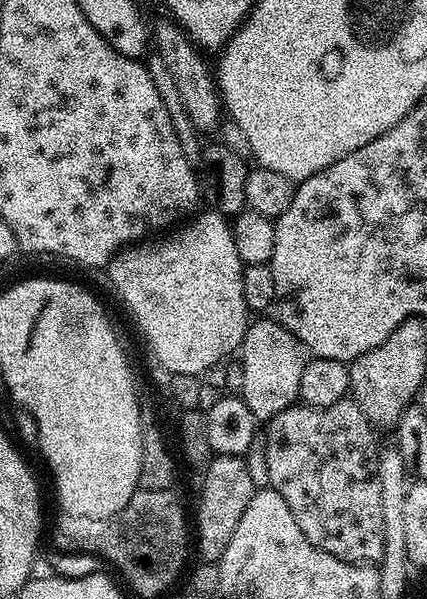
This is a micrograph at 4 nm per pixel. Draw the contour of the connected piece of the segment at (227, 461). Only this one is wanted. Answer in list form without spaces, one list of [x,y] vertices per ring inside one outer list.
[[[217,456],[203,472],[201,499],[197,502],[197,522],[195,518],[195,546],[201,549],[200,557],[207,562],[220,562],[231,536],[239,525],[247,504],[255,489],[253,474],[244,457]]]

